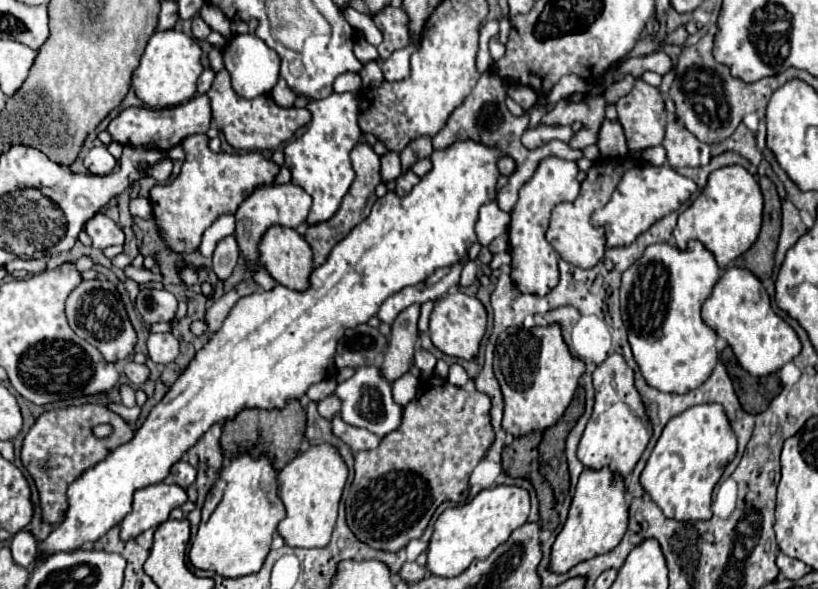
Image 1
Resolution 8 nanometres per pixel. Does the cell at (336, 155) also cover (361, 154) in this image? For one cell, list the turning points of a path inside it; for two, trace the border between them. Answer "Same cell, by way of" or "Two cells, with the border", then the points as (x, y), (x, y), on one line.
Two cells, with the border (305, 225), (327, 221), (340, 208), (344, 195), (350, 190), (350, 185), (354, 182), (355, 171), (352, 167), (350, 153), (359, 142)

